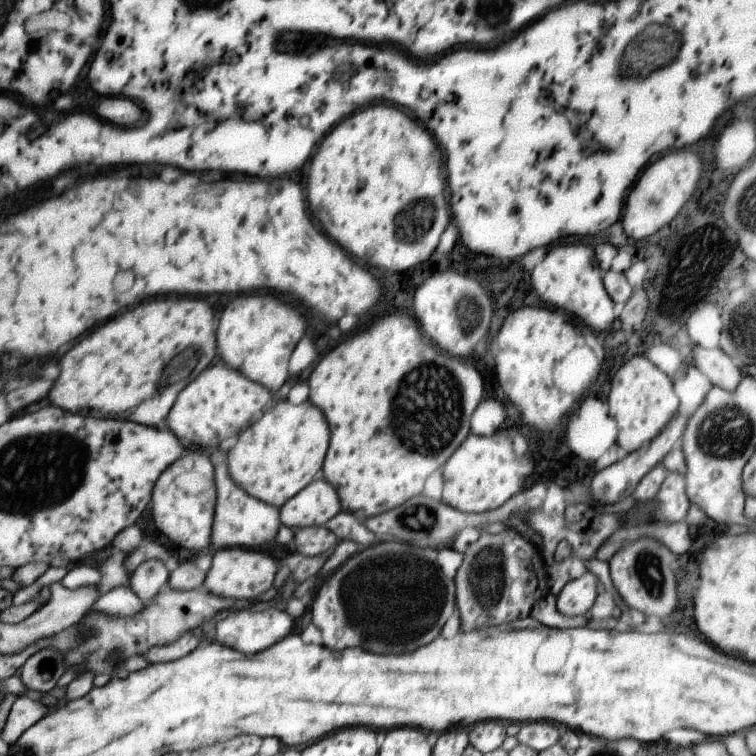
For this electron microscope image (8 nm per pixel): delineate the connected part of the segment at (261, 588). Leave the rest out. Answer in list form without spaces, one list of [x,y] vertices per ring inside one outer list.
[[[223,548],[213,554],[211,566],[206,570],[202,585],[209,594],[215,594],[219,598],[251,599],[263,594],[271,586],[275,574],[277,562],[269,553],[249,548]]]

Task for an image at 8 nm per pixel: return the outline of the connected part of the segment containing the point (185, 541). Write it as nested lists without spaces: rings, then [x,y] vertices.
[[[198,449],[180,456],[153,484],[151,516],[157,530],[187,550],[206,550],[213,524],[215,484],[211,459]]]

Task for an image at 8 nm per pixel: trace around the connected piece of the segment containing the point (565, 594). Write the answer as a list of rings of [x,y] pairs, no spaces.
[[[586,571],[576,580],[568,581],[557,596],[557,612],[565,616],[585,614],[597,596],[594,577],[591,572]]]

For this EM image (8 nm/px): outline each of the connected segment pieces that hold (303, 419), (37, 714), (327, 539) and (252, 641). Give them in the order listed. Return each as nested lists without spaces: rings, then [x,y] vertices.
[[[287,400],[274,402],[267,408],[257,424],[241,436],[228,452],[229,478],[244,490],[278,509],[297,492],[308,486],[321,468],[321,460],[327,448],[327,424],[323,414],[307,400],[299,406],[287,404]]]
[[[18,698],[13,705],[9,718],[6,722],[1,738],[9,746],[17,744],[17,740],[33,726],[37,724],[45,712],[49,712],[49,706],[45,708],[45,702],[31,700],[31,698]]]
[[[305,526],[303,528],[291,528],[293,532],[293,544],[303,557],[323,554],[329,548],[334,549],[337,538],[324,526]]]
[[[273,607],[261,612],[238,610],[216,622],[215,642],[237,648],[237,652],[255,654],[285,638],[291,624],[293,622],[285,612]]]

